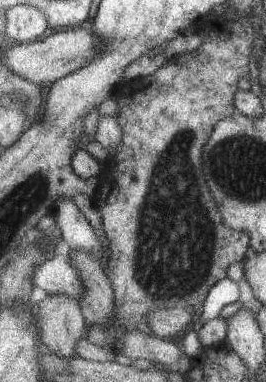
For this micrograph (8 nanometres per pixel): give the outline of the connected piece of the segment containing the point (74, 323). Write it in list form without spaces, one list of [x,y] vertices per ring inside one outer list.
[[[49,295],[34,305],[34,312],[43,328],[47,350],[59,358],[80,357],[80,340],[90,334],[81,302],[67,295]]]

